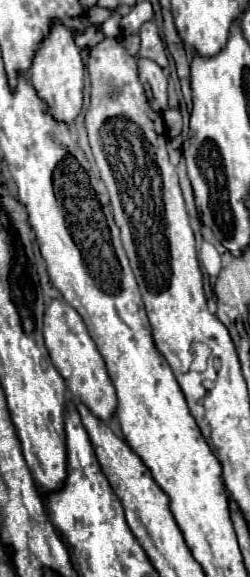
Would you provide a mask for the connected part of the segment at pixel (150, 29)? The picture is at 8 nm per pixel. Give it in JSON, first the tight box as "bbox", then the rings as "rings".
{"bbox":[139,21,167,67],"rings":[[[153,21],[143,23],[141,31],[139,31],[139,37],[141,37],[139,57],[147,57],[147,59],[155,61],[157,65],[167,67],[167,55],[165,55],[165,47],[163,47],[163,41],[159,37],[157,25]]]}

